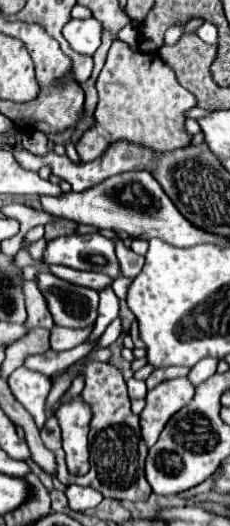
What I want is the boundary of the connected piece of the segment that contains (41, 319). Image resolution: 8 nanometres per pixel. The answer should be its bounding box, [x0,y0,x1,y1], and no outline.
[24,282,54,328]

